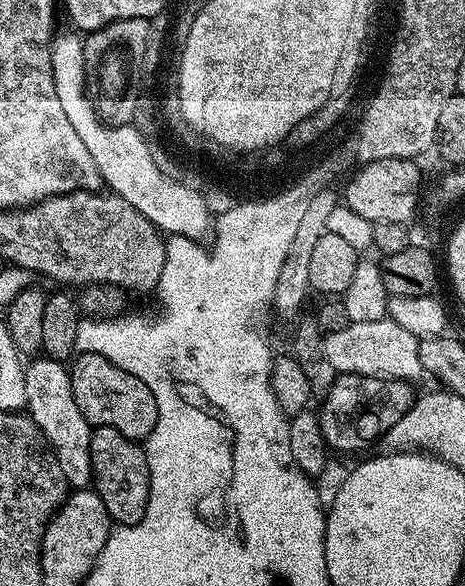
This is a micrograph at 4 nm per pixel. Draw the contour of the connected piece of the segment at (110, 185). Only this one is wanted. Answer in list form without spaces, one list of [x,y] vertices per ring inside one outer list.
[[[68,28],[65,34],[57,33],[52,39],[54,92],[58,92],[66,120],[74,124],[74,132],[78,132],[82,144],[86,144],[86,152],[90,152],[90,160],[94,160],[98,168],[101,183],[111,193],[126,200],[126,204],[138,208],[138,212],[142,212],[142,216],[146,216],[146,220],[150,220],[165,235],[203,239],[203,234],[208,230],[209,210],[201,205],[196,194],[181,189],[172,176],[160,171],[147,140],[136,138],[135,125],[109,126],[107,122],[101,122],[93,99],[84,95],[84,89],[88,86],[88,72],[89,67],[84,63],[84,38],[72,28]]]

